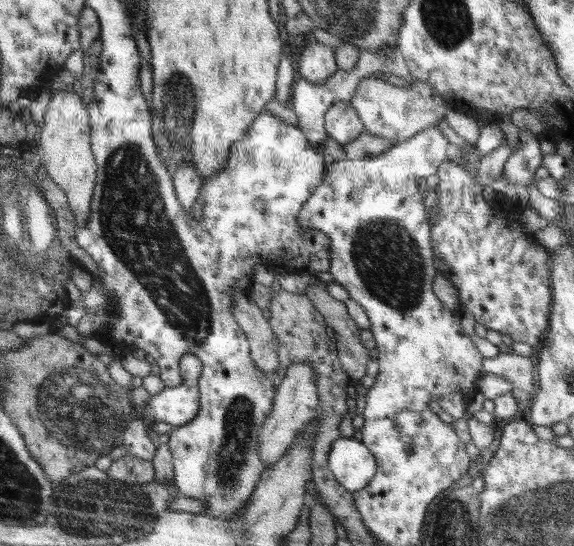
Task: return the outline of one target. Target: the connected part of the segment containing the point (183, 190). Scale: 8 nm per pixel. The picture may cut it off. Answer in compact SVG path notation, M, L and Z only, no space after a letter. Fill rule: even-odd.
M190 163L178 166L173 174L173 185L175 188L175 197L178 199L186 216L192 217L194 203L198 201L203 183L198 178L198 174Z

